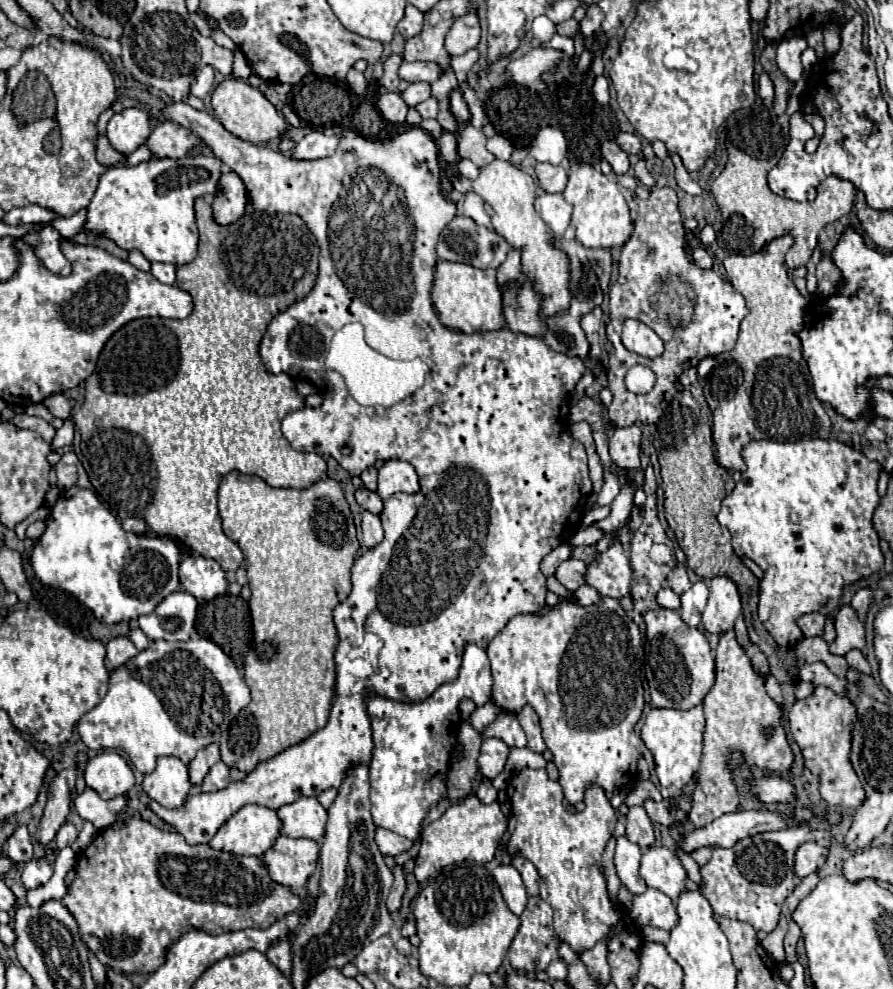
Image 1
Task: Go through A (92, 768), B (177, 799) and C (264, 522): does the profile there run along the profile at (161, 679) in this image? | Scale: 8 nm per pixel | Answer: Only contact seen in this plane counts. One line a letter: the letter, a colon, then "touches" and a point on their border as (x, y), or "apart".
A: touches (108, 750)
B: touches (163, 756)
C: touches (249, 693)

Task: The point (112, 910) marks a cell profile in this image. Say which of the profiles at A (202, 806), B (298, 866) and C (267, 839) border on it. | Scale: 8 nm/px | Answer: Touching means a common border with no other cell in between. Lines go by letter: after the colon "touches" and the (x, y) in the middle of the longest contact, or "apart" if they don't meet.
A: touches (187, 842)
B: touches (275, 880)
C: touches (232, 853)

